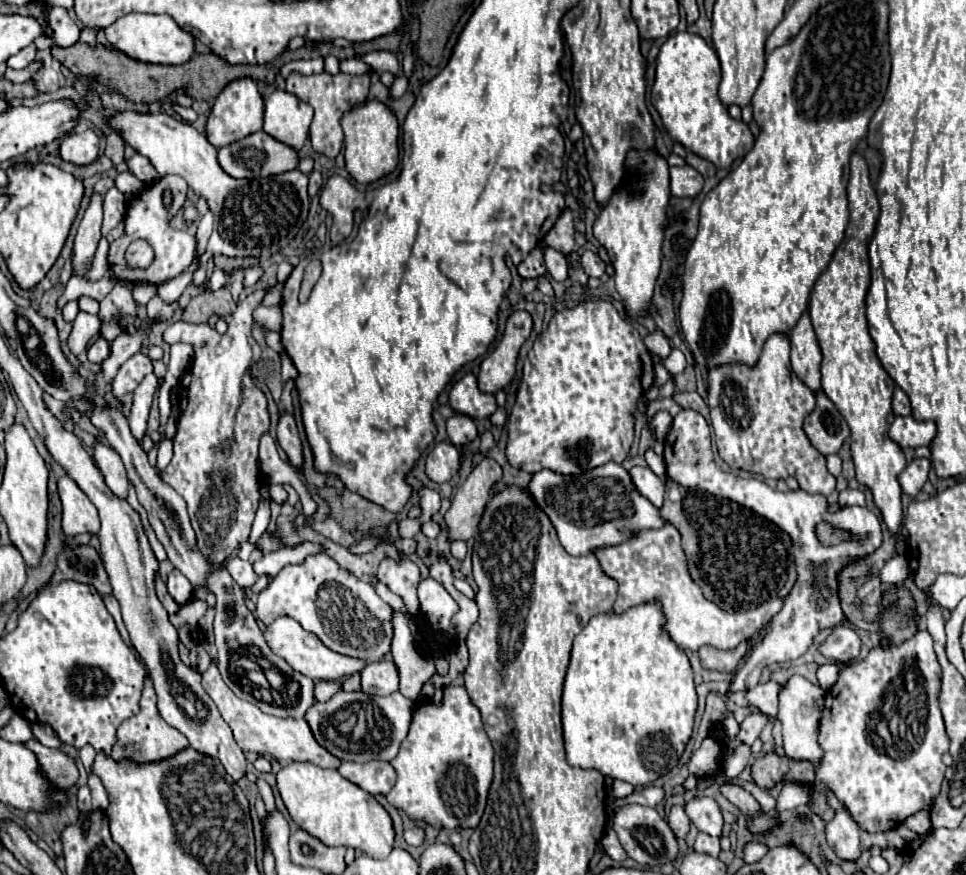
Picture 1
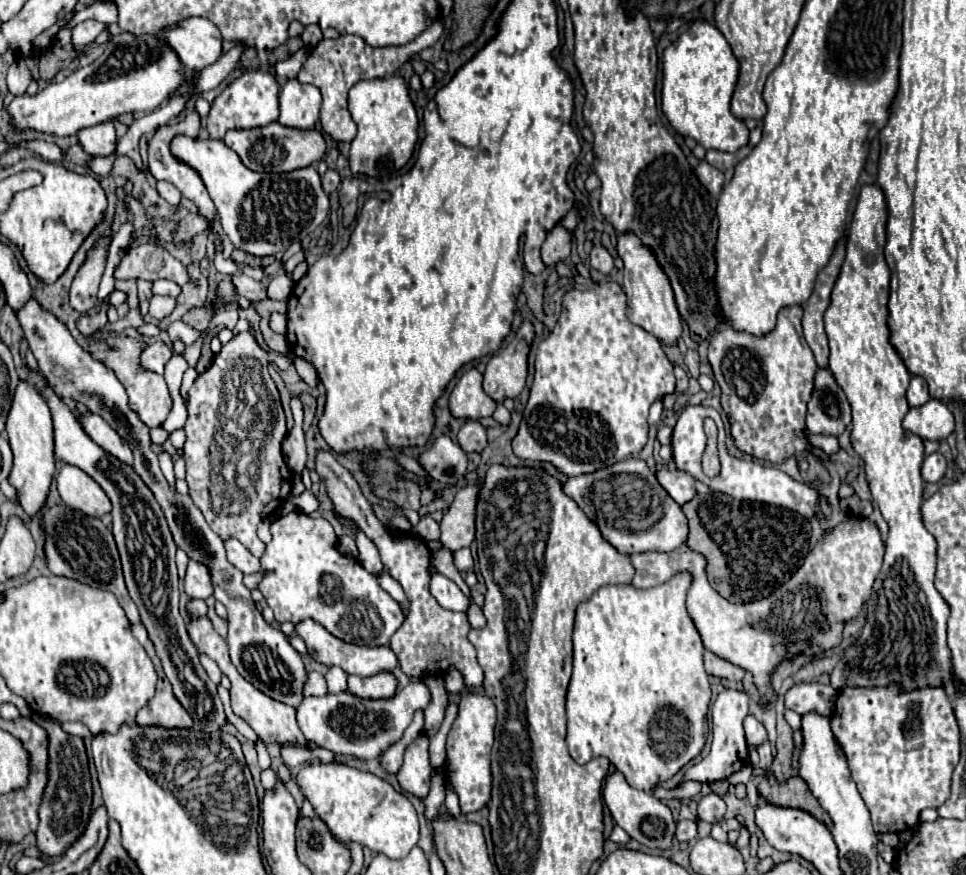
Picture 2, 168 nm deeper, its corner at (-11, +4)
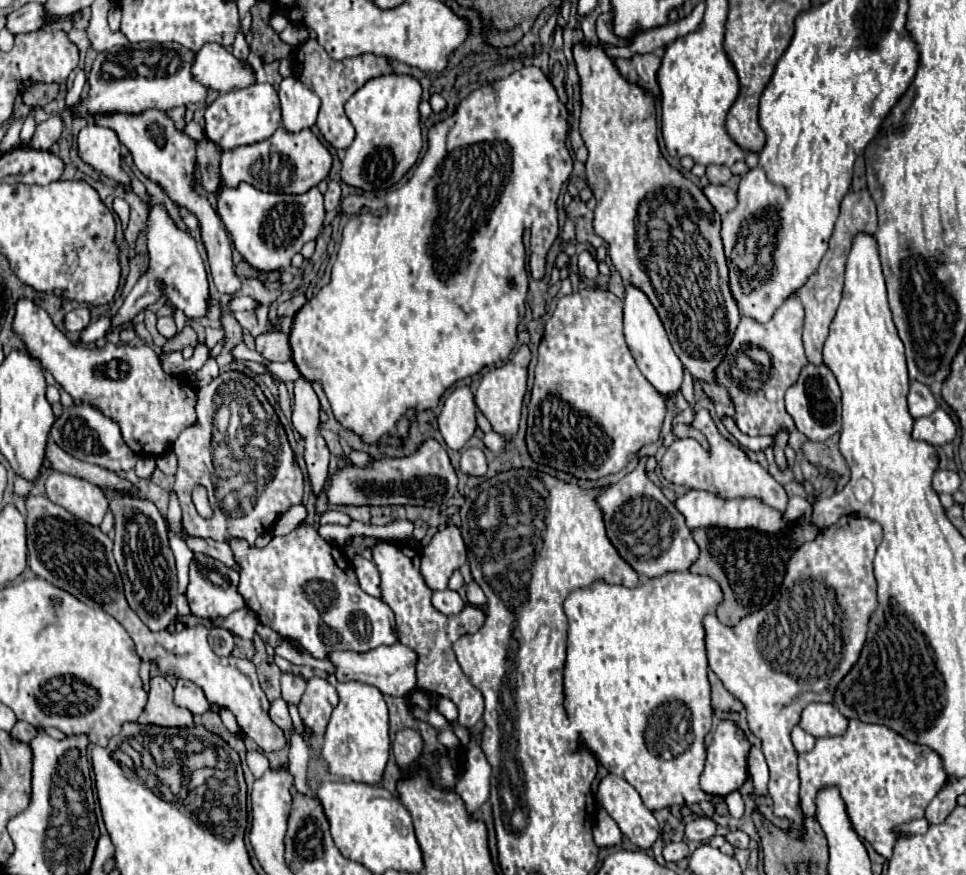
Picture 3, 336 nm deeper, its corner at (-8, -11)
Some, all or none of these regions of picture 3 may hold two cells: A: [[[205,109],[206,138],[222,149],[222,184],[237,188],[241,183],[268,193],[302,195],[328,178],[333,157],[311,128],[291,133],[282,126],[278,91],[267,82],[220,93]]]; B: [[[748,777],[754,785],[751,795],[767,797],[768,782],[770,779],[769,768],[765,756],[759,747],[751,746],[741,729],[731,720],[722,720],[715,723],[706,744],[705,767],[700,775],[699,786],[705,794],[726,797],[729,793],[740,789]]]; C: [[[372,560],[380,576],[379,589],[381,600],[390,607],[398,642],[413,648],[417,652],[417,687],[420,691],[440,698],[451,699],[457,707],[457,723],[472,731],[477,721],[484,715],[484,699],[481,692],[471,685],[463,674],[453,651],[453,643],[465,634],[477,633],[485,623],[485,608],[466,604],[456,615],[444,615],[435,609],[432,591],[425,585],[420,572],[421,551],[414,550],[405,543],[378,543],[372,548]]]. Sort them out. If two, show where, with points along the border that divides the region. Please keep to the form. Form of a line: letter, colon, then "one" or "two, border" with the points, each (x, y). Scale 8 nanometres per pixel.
A: two, border (281, 126), (263, 140), (223, 151)
B: two, border (752, 746), (748, 750), (747, 756), (748, 776)
C: one

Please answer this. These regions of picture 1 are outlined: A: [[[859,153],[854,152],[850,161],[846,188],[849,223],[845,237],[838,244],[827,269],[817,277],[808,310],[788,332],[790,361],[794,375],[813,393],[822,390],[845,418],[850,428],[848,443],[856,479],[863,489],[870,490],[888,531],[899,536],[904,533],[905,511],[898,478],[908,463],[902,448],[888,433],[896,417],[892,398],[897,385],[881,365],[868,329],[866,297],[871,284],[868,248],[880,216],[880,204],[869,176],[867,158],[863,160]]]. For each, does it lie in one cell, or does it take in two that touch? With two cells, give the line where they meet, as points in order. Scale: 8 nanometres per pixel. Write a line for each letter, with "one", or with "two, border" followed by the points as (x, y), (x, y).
A: two, border (808, 310), (821, 355), (819, 373), (820, 387), (822, 389)

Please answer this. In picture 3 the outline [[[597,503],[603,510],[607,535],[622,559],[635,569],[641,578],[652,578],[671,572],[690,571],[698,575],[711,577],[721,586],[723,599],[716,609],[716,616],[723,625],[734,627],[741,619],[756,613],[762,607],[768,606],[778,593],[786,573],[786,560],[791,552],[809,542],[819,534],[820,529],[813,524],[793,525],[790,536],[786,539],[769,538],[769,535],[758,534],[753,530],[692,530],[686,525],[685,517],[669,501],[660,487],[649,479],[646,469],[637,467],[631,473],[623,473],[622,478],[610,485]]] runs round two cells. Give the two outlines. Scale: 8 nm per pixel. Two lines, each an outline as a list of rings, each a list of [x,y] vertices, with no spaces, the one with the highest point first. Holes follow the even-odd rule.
[[[637,467],[631,473],[623,473],[622,478],[610,485],[602,495],[599,495],[597,503],[603,510],[607,535],[622,559],[635,569],[641,578],[652,578],[671,572],[690,571],[690,567],[700,557],[700,549],[694,541],[692,529],[686,525],[685,517],[677,510],[674,503],[669,501],[660,487],[649,479],[646,469]]]
[[[813,524],[793,525],[786,539],[769,538],[753,530],[692,530],[700,557],[690,567],[690,572],[711,577],[721,586],[723,599],[716,609],[716,616],[723,625],[734,627],[741,619],[768,606],[778,593],[786,573],[786,560],[791,552],[819,534]]]

